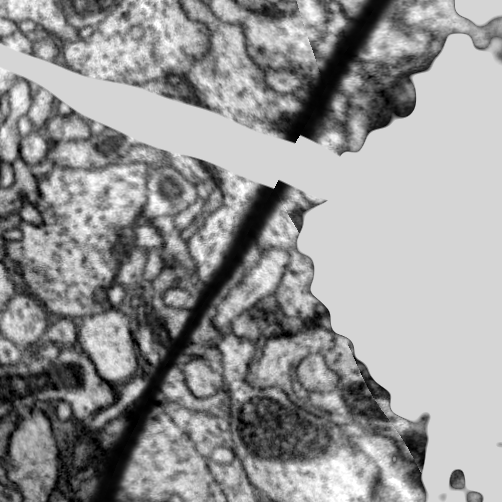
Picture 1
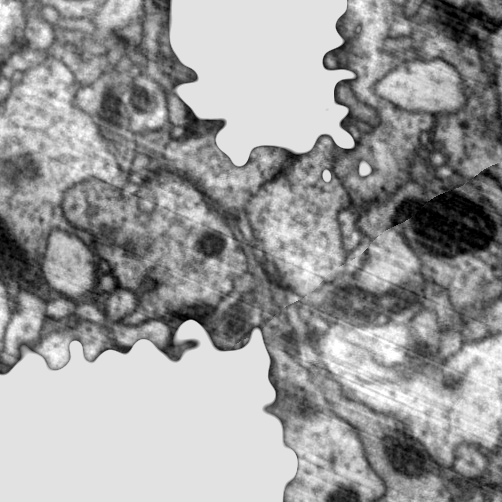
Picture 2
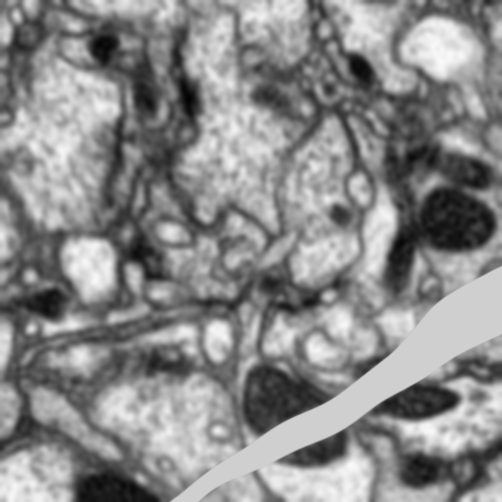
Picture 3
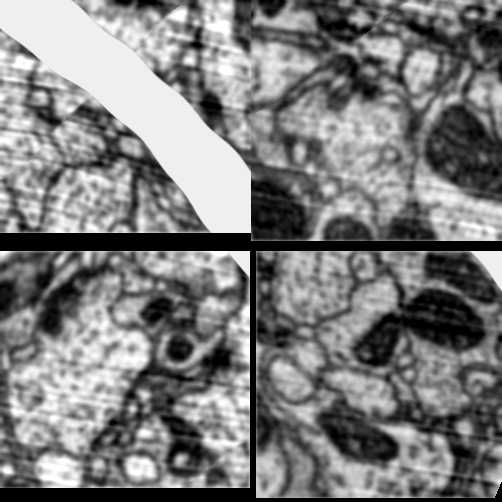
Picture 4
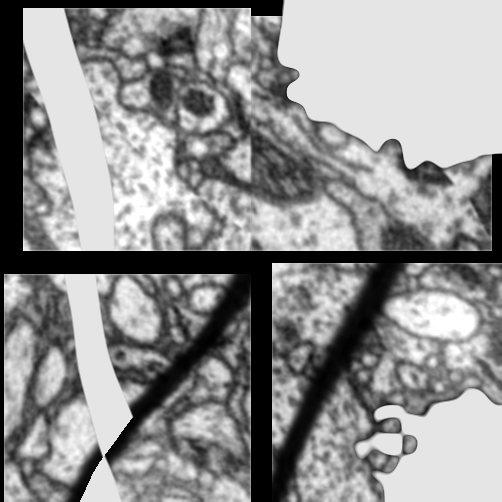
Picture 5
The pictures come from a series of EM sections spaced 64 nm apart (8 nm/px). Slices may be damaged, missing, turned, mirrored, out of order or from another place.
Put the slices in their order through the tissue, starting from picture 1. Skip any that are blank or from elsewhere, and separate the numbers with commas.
1, 3, 4, 5, 2

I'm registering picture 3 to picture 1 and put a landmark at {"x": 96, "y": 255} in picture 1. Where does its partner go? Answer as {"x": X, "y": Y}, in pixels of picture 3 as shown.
{"x": 81, "y": 157}

